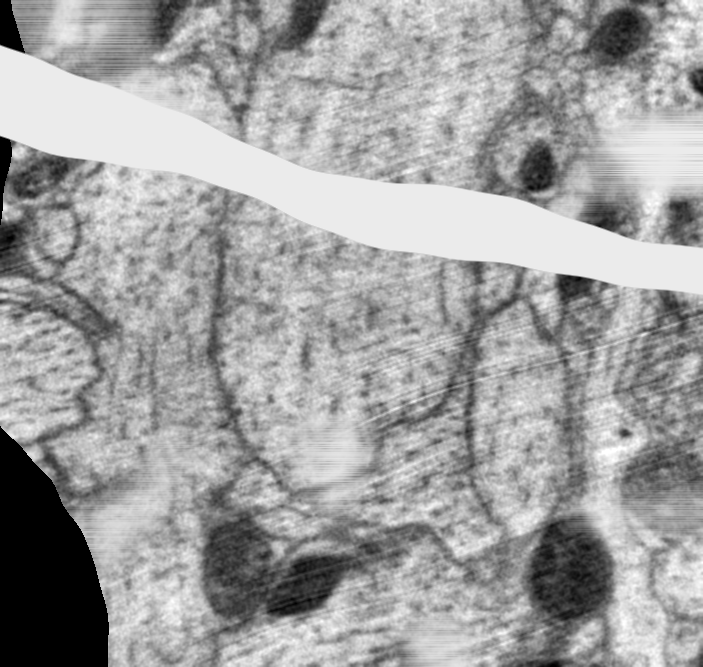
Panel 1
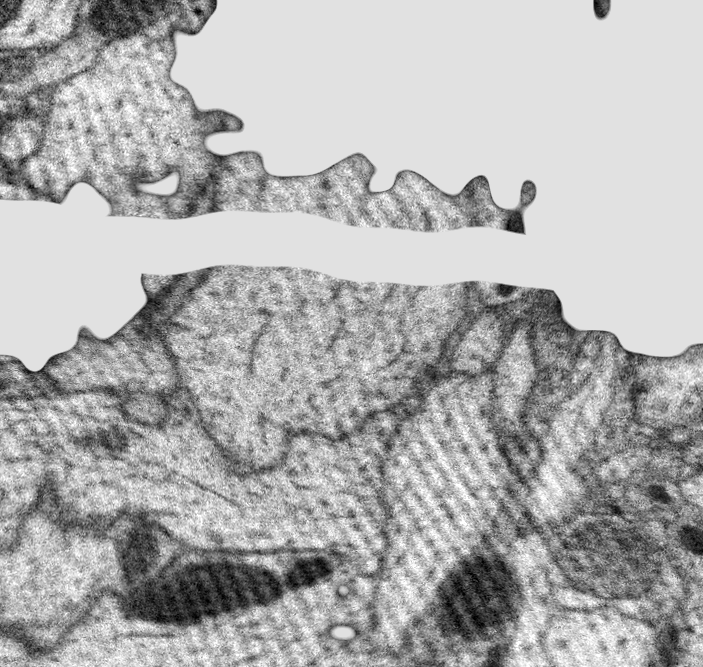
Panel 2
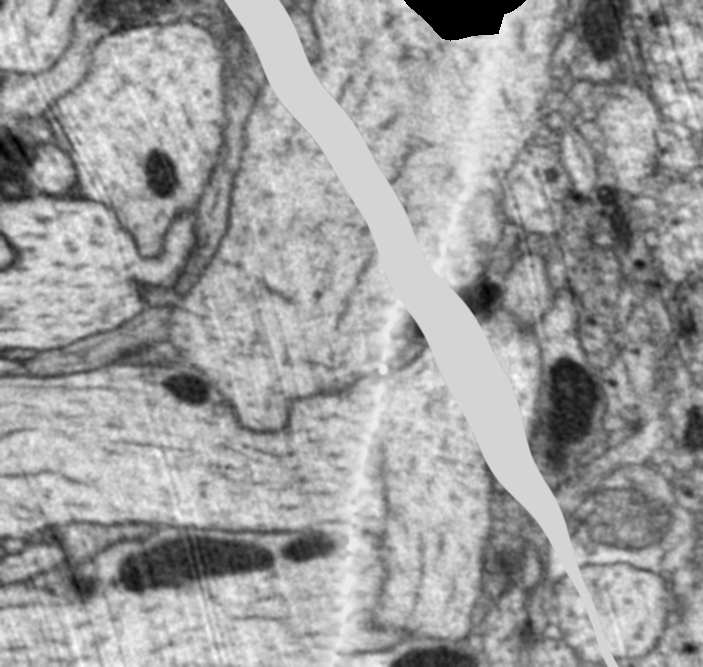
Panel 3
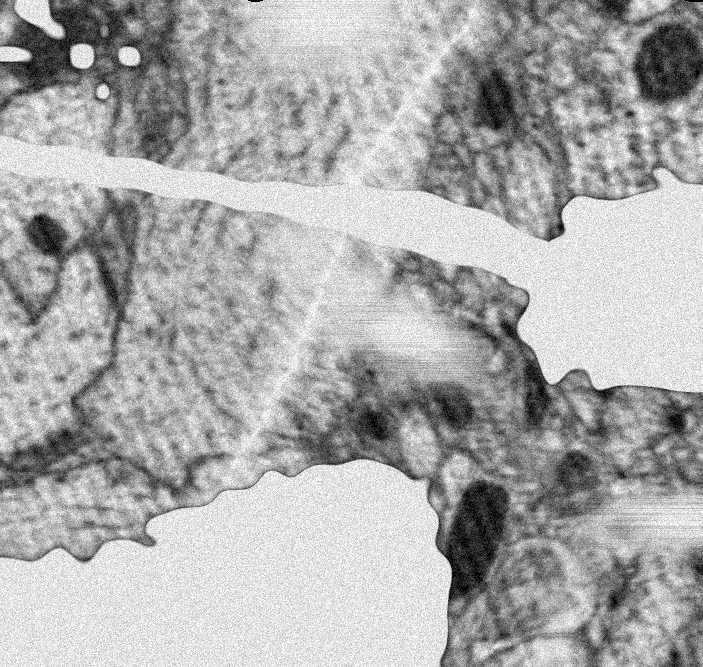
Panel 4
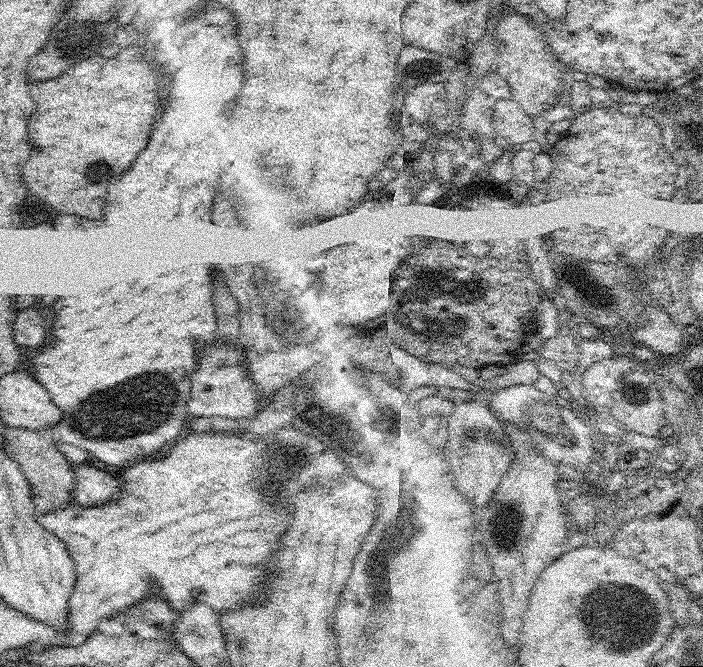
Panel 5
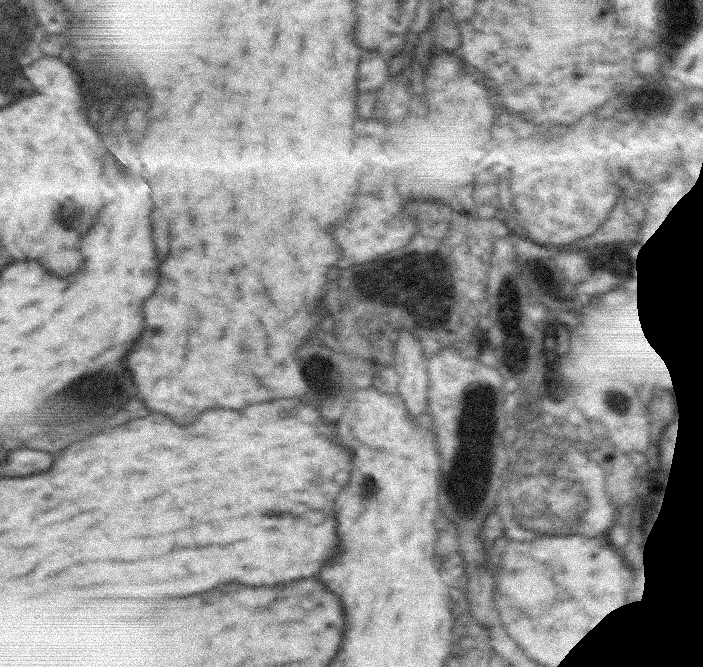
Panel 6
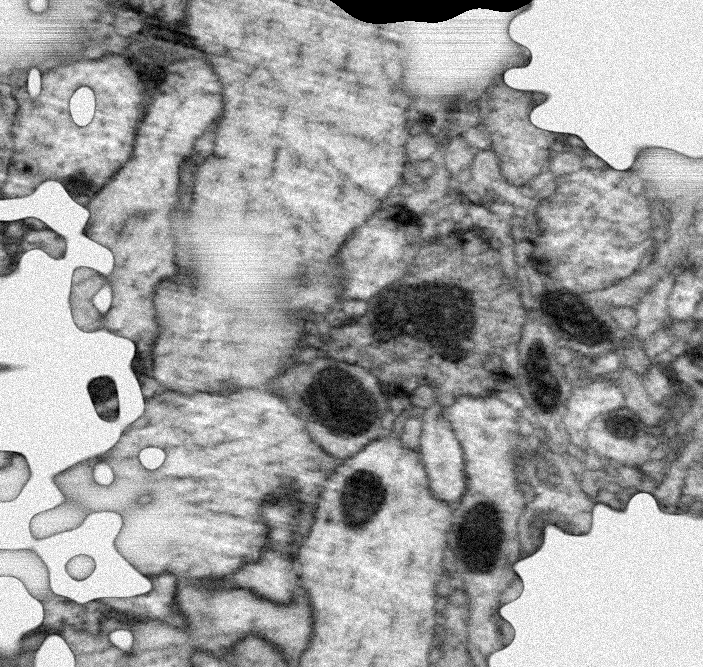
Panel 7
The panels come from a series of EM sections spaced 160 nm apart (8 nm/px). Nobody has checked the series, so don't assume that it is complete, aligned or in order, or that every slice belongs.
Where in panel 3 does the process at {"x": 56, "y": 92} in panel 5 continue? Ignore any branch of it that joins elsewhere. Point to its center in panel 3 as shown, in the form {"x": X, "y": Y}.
{"x": 147, "y": 137}

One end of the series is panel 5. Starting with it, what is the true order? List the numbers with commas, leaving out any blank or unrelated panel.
5, 7, 6, 4, 3, 2, 1

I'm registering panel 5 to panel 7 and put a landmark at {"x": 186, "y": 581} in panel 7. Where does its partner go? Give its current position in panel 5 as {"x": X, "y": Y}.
{"x": 223, "y": 627}

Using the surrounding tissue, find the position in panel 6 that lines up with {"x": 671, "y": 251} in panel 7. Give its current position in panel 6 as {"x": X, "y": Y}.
{"x": 641, "y": 212}

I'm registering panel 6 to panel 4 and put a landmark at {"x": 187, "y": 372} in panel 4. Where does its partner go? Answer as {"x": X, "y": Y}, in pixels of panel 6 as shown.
{"x": 214, "y": 332}

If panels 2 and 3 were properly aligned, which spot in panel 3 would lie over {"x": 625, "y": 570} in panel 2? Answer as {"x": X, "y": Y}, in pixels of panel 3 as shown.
{"x": 647, "y": 521}

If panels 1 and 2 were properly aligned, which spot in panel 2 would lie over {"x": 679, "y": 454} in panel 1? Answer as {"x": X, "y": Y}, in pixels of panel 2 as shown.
{"x": 628, "y": 524}

